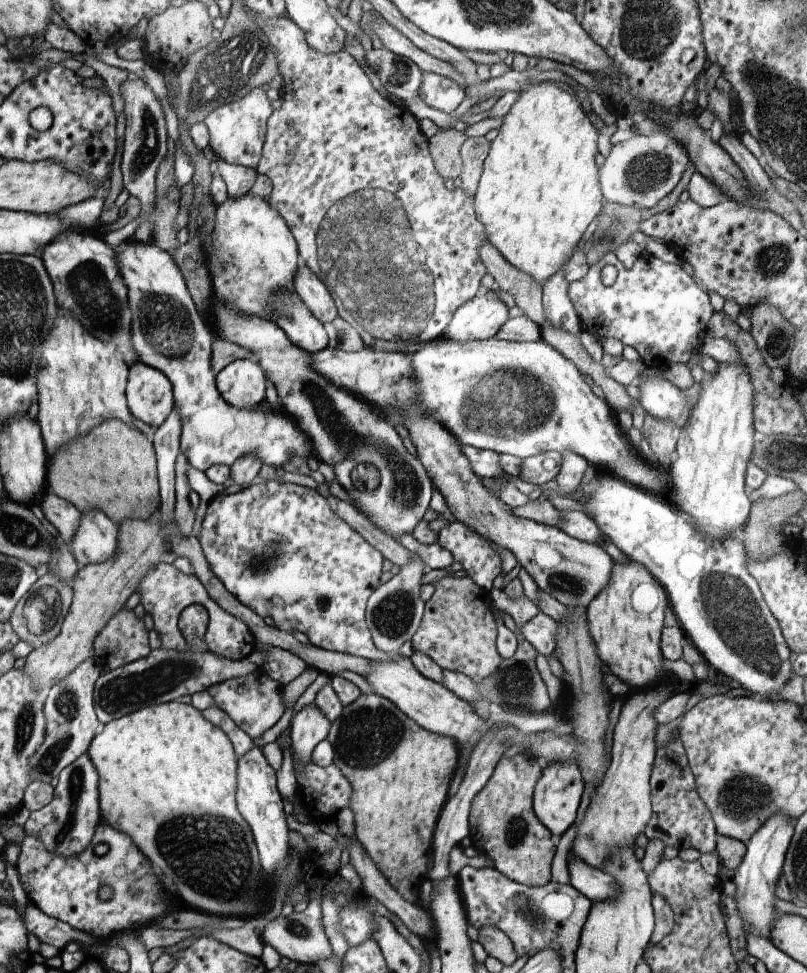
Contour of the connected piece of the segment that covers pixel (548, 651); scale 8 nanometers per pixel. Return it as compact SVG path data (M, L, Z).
M540 612L521 626L521 633L538 653L549 657L555 652L557 626L558 624L553 618Z

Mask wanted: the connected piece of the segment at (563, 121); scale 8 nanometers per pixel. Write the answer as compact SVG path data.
M544 81L530 87L526 87L520 91L516 102L508 111L506 116L503 116L502 124L500 126L498 135L491 141L488 156L483 162L483 171L478 183L478 188L474 194L476 215L478 220L485 226L488 241L492 243L498 252L504 257L514 268L528 273L536 282L541 284L548 282L553 274L562 266L565 266L574 252L578 240L582 238L582 234L586 232L588 224L600 214L602 208L602 193L600 192L601 184L598 184L598 168L594 164L596 154L598 154L598 132L592 126L592 122L588 120L588 116L582 116L582 110L576 102L576 98L572 98L568 92L556 88L556 82Z

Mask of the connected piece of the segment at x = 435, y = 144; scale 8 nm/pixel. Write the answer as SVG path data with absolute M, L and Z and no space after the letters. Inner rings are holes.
M452 128L439 130L430 139L430 152L437 163L438 172L446 177L446 180L456 180L462 174L463 160L460 149L467 138L464 131Z

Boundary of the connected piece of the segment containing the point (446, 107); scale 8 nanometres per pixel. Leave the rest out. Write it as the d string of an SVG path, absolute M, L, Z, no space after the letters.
M423 71L419 97L428 106L452 114L460 106L464 96L462 88L450 77Z

